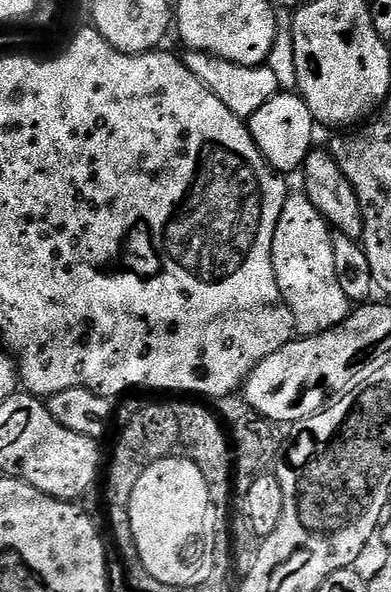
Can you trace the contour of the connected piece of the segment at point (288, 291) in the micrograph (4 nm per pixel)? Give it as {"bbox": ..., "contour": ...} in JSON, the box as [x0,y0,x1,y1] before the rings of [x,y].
{"bbox":[272,196,350,336],"contour":[[[292,196],[276,216],[276,229],[272,243],[272,261],[274,274],[278,278],[278,290],[282,290],[282,298],[290,306],[292,317],[296,323],[296,331],[300,336],[317,336],[334,326],[341,324],[349,314],[350,302],[346,294],[342,294],[342,286],[338,286],[338,273],[334,271],[334,232],[324,215],[310,203],[307,196]]]}

